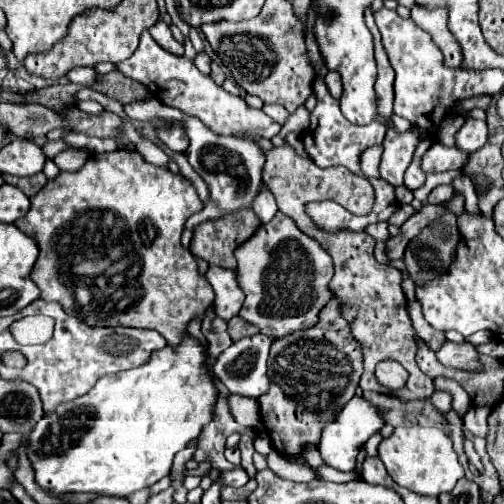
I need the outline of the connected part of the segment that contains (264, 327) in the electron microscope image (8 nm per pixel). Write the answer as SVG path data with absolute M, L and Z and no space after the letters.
M278 212L272 222L260 226L252 240L240 244L234 256L238 260L236 280L246 294L238 316L258 326L272 340L316 326L320 310L332 298L328 284L334 274L332 258L316 240Z

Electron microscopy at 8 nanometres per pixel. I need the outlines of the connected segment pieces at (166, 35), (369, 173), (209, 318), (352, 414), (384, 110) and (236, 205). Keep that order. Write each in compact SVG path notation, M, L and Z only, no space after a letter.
M158 20L158 22L150 28L150 34L152 34L152 38L154 38L166 52L170 52L170 54L174 54L174 56L182 56L182 54L184 54L184 46L174 40L168 24L164 24L162 20Z
M372 146L372 148L368 148L368 152L364 152L362 172L366 177L380 178L380 172L378 172L380 158L382 158L382 146Z
M212 308L206 312L206 318L202 320L202 334L210 342L212 360L216 360L220 356L220 352L224 352L232 344L228 332L226 332L226 320L218 320L218 316L214 316Z
M354 396L344 408L342 412L336 416L336 420L332 424L328 424L328 428L324 428L322 432L322 438L320 438L320 444L318 444L318 450L324 458L324 462L332 468L338 468L338 470L354 470L356 468L356 456L360 452L360 448L364 446L364 442L380 432L380 428L384 426L384 418L382 418L382 412L376 404L372 404L370 400L362 398L362 396Z
M370 10L366 12L366 26L374 36L374 50L376 50L376 64L378 64L378 80L376 80L378 116L388 120L392 116L392 102L394 102L394 70L392 70L388 56L384 52L384 46L380 42L380 32L374 24L374 16Z
M150 98L146 102L142 102L142 100L140 102L130 102L130 104L124 106L124 110L130 118L140 120L140 122L170 120L170 122L182 122L182 126L186 128L186 134L190 138L186 158L188 158L190 166L208 184L208 192L210 192L208 204L204 206L204 210L188 218L185 224L186 229L193 230L202 222L220 220L220 218L224 218L224 216L228 216L236 210L252 208L254 190L260 190L260 186L262 186L260 176L262 176L262 166L264 166L264 154L262 154L262 150L256 142L238 140L234 136L218 136L204 122L200 122L198 118L180 112L178 108L168 108L166 104L160 104L160 100L156 100L156 98Z

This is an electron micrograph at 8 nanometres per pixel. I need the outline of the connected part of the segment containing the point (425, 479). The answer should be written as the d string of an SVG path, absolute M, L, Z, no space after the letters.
M394 428L394 434L380 442L378 456L398 486L426 496L450 492L464 476L464 468L460 466L458 456L452 448L452 440L440 428Z

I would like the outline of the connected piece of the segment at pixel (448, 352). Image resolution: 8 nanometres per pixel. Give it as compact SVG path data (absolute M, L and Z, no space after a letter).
M444 340L444 344L436 352L436 356L438 356L438 360L442 364L448 364L452 368L464 368L464 370L478 370L480 368L480 364L478 364L478 352L468 342L454 344L450 340Z

